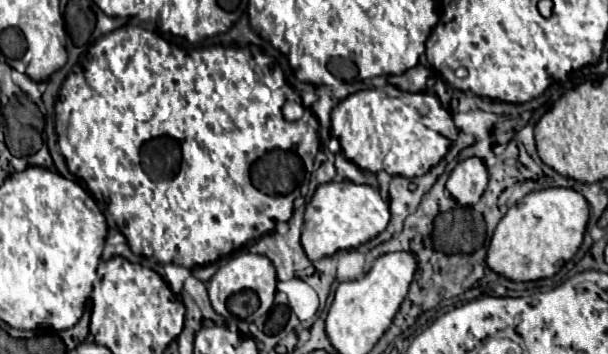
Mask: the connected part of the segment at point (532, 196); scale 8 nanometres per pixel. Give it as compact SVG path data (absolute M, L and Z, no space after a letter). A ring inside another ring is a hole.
M551 187L525 195L511 207L493 231L487 265L511 281L537 281L553 277L579 249L589 219L589 203L573 189Z

